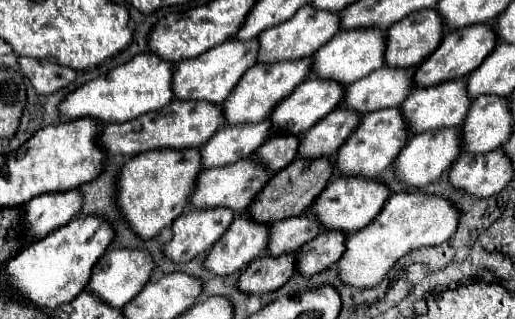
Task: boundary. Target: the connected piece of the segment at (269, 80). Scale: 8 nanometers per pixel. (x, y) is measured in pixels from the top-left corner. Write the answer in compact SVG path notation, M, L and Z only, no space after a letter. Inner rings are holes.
M305 56L301 60L291 60L291 62L275 62L275 64L255 64L245 72L245 76L239 80L235 90L229 94L229 98L221 104L225 118L229 124L245 124L245 122L261 122L265 120L273 108L285 100L301 82L311 72L311 58Z

